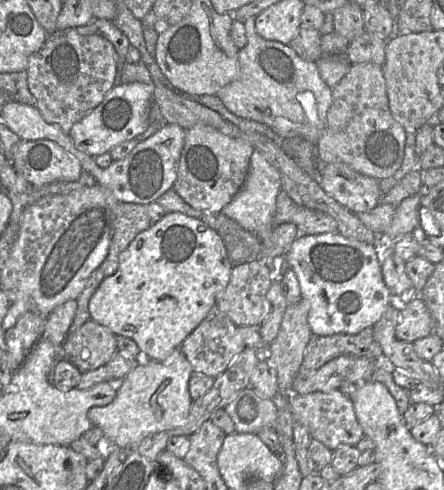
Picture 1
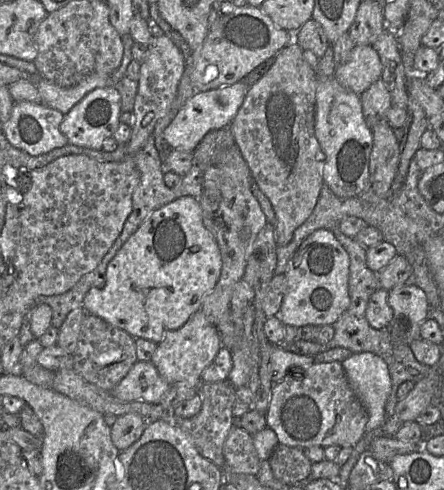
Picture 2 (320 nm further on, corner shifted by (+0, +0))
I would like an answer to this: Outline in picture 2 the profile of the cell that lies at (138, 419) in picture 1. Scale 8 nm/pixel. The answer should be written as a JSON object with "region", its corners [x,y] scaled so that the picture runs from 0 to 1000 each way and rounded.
{"region":[[[444,635],[403,671],[378,678],[340,731],[340,741],[358,765],[383,786],[403,780],[453,780],[459,755],[477,741],[500,708],[500,690],[482,665],[455,639]]]}

